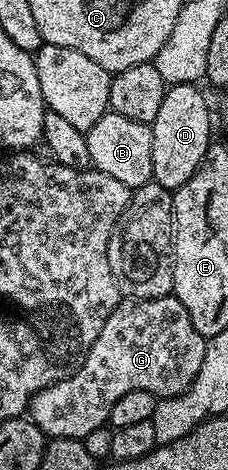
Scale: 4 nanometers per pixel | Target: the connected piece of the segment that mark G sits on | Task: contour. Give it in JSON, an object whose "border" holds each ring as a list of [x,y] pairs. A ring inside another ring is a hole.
{"border":[[[174,294],[162,296],[161,298],[153,298],[152,300],[124,299],[115,307],[113,314],[109,314],[109,318],[105,318],[105,326],[101,326],[101,334],[97,338],[97,342],[93,342],[93,346],[89,350],[89,354],[81,367],[77,369],[73,375],[66,376],[61,382],[49,386],[45,390],[41,390],[31,398],[29,419],[31,419],[34,424],[43,431],[43,435],[48,438],[73,438],[74,440],[84,441],[87,435],[92,434],[93,430],[104,427],[104,425],[110,421],[113,405],[118,402],[124,394],[129,394],[129,390],[149,390],[157,398],[176,396],[185,391],[193,382],[193,378],[197,378],[197,372],[201,370],[201,362],[205,362],[207,342],[208,337],[199,333],[197,326],[193,326],[193,318],[189,318],[189,310],[185,310],[185,306],[181,306],[181,302]]]}

